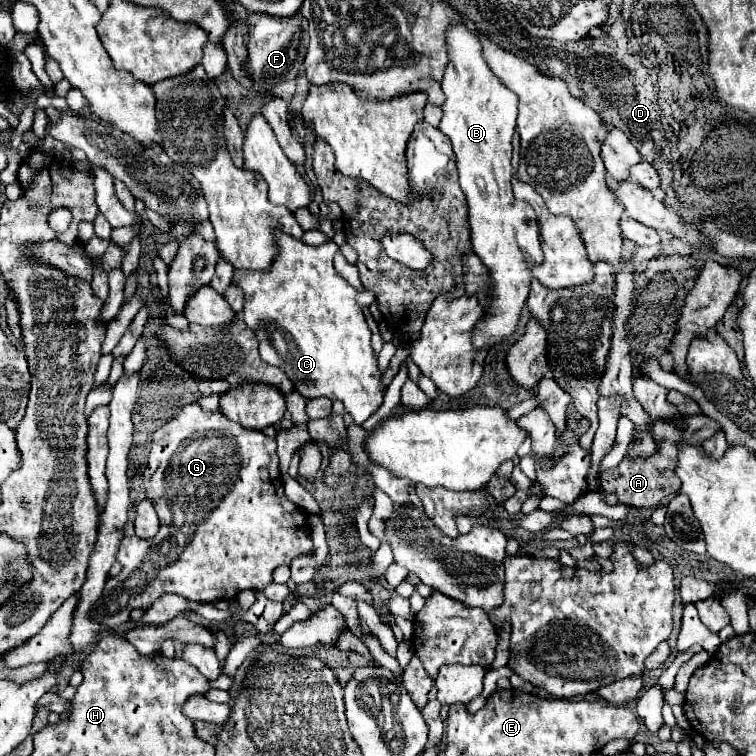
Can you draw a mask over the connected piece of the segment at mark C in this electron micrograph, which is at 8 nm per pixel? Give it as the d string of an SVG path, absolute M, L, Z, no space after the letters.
M277 231L279 253L271 271L235 271L233 283L245 293L243 321L255 329L259 337L259 351L265 363L279 367L293 381L293 389L307 399L327 397L331 401L343 401L345 411L357 425L367 421L383 403L385 385L381 383L383 371L377 365L375 351L371 347L371 329L363 315L363 305L373 303L369 291L359 293L349 285L333 267L333 255L339 249L333 241L309 247L299 239L293 239Z

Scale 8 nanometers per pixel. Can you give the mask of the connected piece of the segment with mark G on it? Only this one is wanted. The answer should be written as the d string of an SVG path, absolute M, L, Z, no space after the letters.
M189 403L181 409L181 413L171 419L169 423L165 423L161 429L157 429L153 433L153 443L151 443L151 451L149 451L149 459L147 459L147 467L143 469L143 483L145 483L145 493L149 497L149 501L153 503L157 515L159 515L159 531L153 539L121 539L119 551L117 551L117 561L123 565L121 573L117 577L109 577L105 581L105 589L103 595L97 599L97 605L93 605L93 609L89 611L89 617L93 617L99 625L105 627L119 627L123 623L129 621L129 613L133 609L149 609L151 603L165 595L165 593L173 593L173 595L181 595L189 601L199 601L199 603L211 603L211 601L221 601L221 599L235 599L235 595L239 595L245 589L251 591L263 591L265 585L269 585L273 581L273 569L283 565L283 563L291 563L295 557L299 555L309 555L313 551L313 541L311 541L311 533L309 533L309 523L307 523L307 515L305 511L295 505L293 501L289 501L283 493L283 481L281 481L281 473L279 473L279 461L277 461L277 453L275 453L275 439L265 437L261 431L253 431L253 429L245 429L233 421L229 421L227 417L223 417L219 411L217 413L207 413L203 411L197 403Z

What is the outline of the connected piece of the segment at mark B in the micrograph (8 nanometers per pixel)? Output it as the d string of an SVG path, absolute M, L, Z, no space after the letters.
M465 25L449 29L447 49L451 61L441 85L447 101L439 129L451 139L457 155L459 183L469 207L473 251L489 269L489 307L473 329L473 349L489 353L515 335L521 309L531 291L531 267L543 259L543 253L533 209L525 201L515 201L511 189L511 137L519 99L489 71L477 35Z

